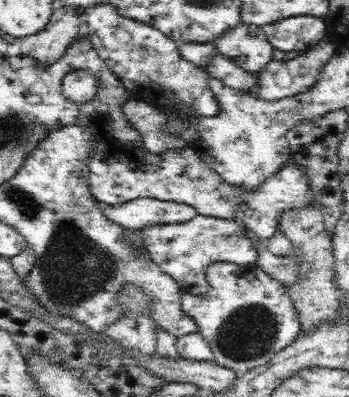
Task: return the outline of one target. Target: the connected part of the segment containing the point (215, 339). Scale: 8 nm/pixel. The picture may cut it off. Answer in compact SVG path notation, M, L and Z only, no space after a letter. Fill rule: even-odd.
M217 261L206 268L208 288L205 296L195 296L184 293L182 297L183 312L193 318L198 331L210 344L214 360L219 366L235 371L241 377L252 369L267 364L270 358L297 338L301 331L300 320L291 300L288 286L271 278L256 263L249 265L237 264L229 261Z

